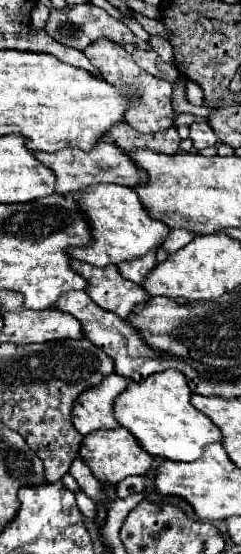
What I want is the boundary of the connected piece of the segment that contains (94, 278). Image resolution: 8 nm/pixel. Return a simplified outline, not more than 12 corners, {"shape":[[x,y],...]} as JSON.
{"shape":[[70,266],[88,282],[84,292],[102,310],[126,318],[148,300],[144,288],[116,266]]}

